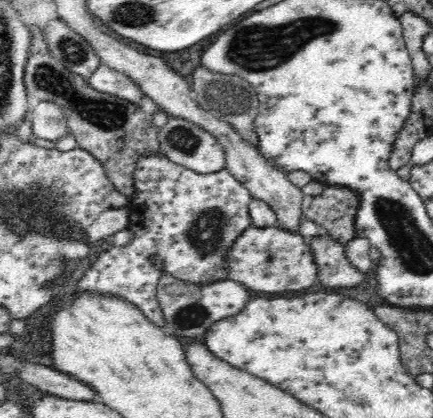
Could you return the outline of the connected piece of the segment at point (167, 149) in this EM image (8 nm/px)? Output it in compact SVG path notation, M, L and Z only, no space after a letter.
M170 117L167 124L158 130L160 151L172 162L180 164L198 174L212 174L225 168L225 150L215 136L196 123L183 118Z

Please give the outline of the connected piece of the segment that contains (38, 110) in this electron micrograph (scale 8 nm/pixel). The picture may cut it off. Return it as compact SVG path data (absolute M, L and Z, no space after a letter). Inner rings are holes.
M40 101L28 114L34 138L56 142L60 137L70 134L65 114L58 104Z

